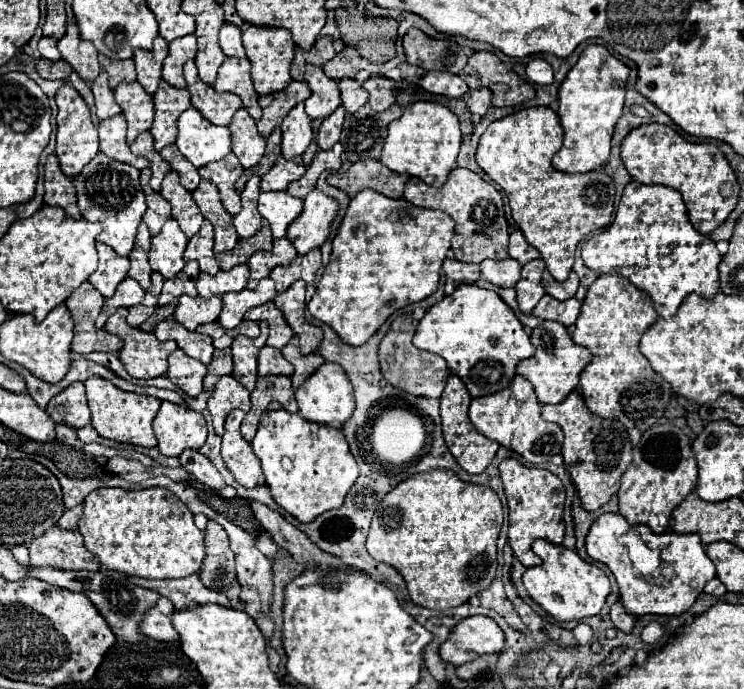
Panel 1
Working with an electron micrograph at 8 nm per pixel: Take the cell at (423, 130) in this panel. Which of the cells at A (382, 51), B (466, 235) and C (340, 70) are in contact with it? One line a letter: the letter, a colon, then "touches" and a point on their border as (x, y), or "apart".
A: apart
B: touches (431, 184)
C: apart

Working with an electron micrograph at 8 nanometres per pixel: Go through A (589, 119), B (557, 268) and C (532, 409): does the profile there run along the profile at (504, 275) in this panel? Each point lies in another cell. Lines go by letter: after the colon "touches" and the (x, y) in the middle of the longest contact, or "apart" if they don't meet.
A: apart
B: apart
C: apart

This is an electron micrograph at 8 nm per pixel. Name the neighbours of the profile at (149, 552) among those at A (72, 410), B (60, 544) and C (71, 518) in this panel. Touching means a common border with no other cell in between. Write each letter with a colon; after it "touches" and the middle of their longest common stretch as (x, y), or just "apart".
A: apart
B: touches (88, 549)
C: touches (81, 516)

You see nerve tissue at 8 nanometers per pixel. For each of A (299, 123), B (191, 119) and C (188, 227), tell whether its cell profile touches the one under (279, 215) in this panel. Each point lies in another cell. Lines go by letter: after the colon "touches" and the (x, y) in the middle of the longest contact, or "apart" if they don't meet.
A: apart
B: apart
C: apart

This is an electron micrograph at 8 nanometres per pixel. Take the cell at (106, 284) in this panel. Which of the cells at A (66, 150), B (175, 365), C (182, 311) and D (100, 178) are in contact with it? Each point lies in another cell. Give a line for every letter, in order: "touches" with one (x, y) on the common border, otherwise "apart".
A: apart
B: apart
C: apart
D: touches (112, 249)

